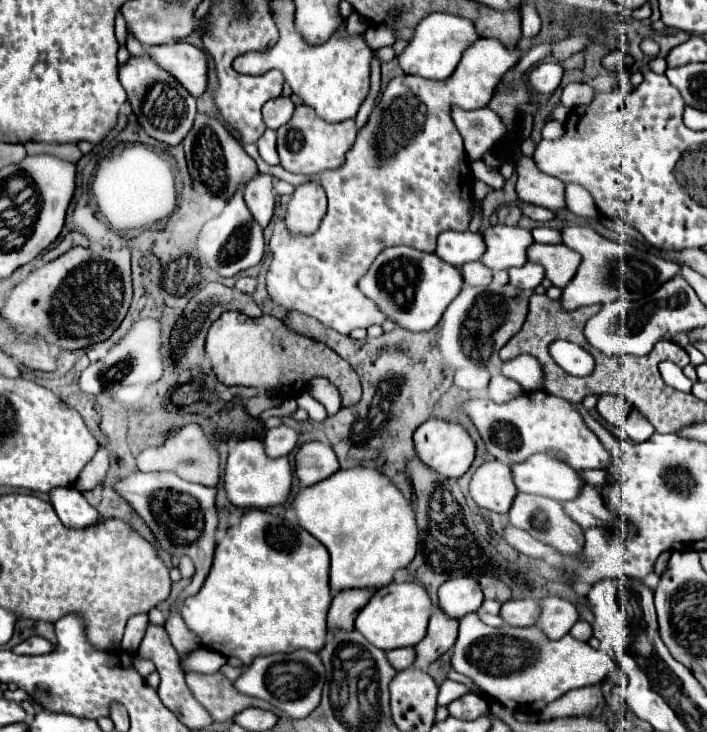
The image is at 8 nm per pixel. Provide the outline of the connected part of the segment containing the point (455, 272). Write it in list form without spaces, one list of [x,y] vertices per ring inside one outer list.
[[[388,247],[384,249],[360,279],[360,291],[370,297],[388,319],[410,331],[426,331],[434,327],[446,307],[462,289],[462,275],[458,267],[444,263],[436,253],[424,253],[412,247]]]

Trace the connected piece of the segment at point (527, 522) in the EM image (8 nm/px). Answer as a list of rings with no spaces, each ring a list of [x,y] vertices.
[[[518,493],[510,511],[508,511],[508,519],[514,527],[520,527],[522,531],[528,531],[532,537],[536,537],[538,541],[556,547],[560,553],[568,553],[568,555],[578,555],[584,547],[584,531],[578,523],[574,523],[560,501],[548,499],[548,497],[540,497],[540,495],[528,495],[528,493]]]

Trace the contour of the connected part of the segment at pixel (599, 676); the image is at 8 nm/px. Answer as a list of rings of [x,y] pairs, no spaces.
[[[468,613],[468,615],[464,615],[464,619],[460,619],[460,633],[452,647],[452,667],[458,673],[464,673],[470,679],[474,679],[484,689],[484,693],[488,693],[502,705],[506,705],[514,712],[526,714],[538,713],[548,703],[560,699],[564,693],[568,693],[572,689],[600,683],[602,679],[608,677],[606,661],[608,661],[608,657],[602,651],[592,649],[584,641],[572,639],[572,635],[564,635],[562,639],[550,641],[550,639],[544,639],[544,633],[538,627],[494,629],[494,627],[488,627],[486,623],[482,623],[478,613]]]

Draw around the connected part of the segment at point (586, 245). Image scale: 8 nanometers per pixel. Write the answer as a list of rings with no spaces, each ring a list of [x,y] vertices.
[[[566,227],[562,231],[564,245],[578,251],[582,255],[582,265],[578,267],[576,277],[564,287],[560,297],[562,307],[572,311],[580,305],[596,305],[596,303],[612,303],[618,299],[642,299],[644,295],[652,295],[662,283],[680,273],[680,265],[674,261],[666,261],[656,257],[644,249],[636,249],[632,245],[620,245],[612,239],[598,235],[590,227]]]

